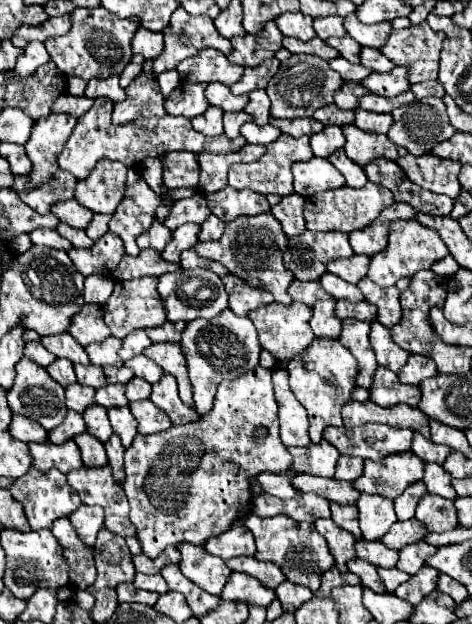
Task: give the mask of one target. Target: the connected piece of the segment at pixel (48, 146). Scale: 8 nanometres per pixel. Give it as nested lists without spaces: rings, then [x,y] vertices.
[[[50,114],[36,120],[30,140],[26,142],[26,154],[32,160],[32,172],[28,174],[28,190],[46,184],[58,170],[58,154],[64,142],[72,134],[76,118],[64,114]]]

